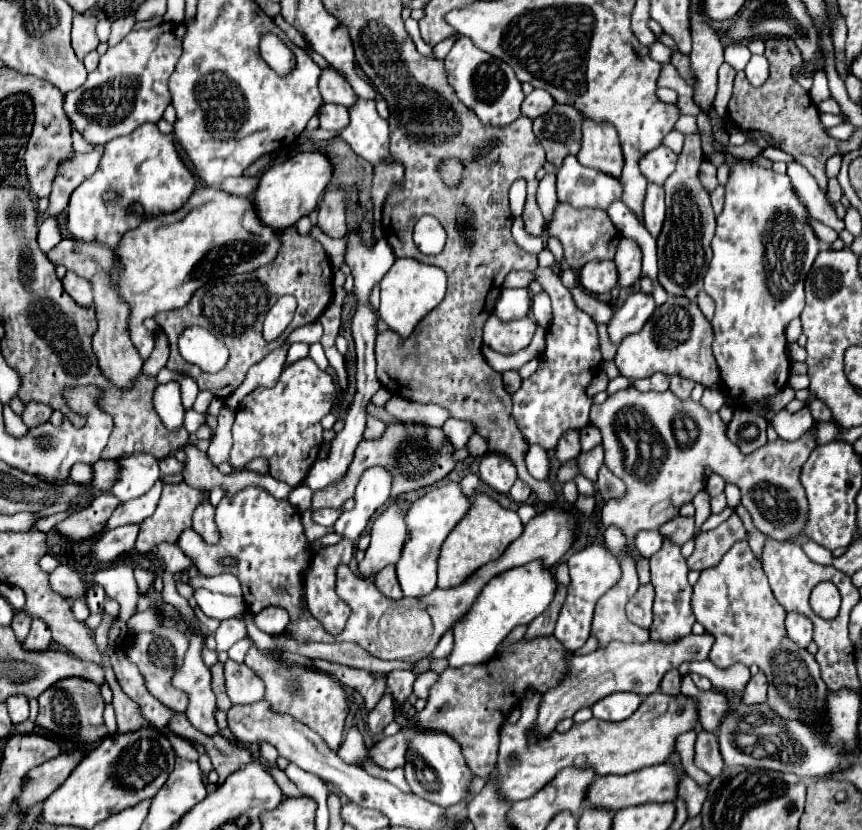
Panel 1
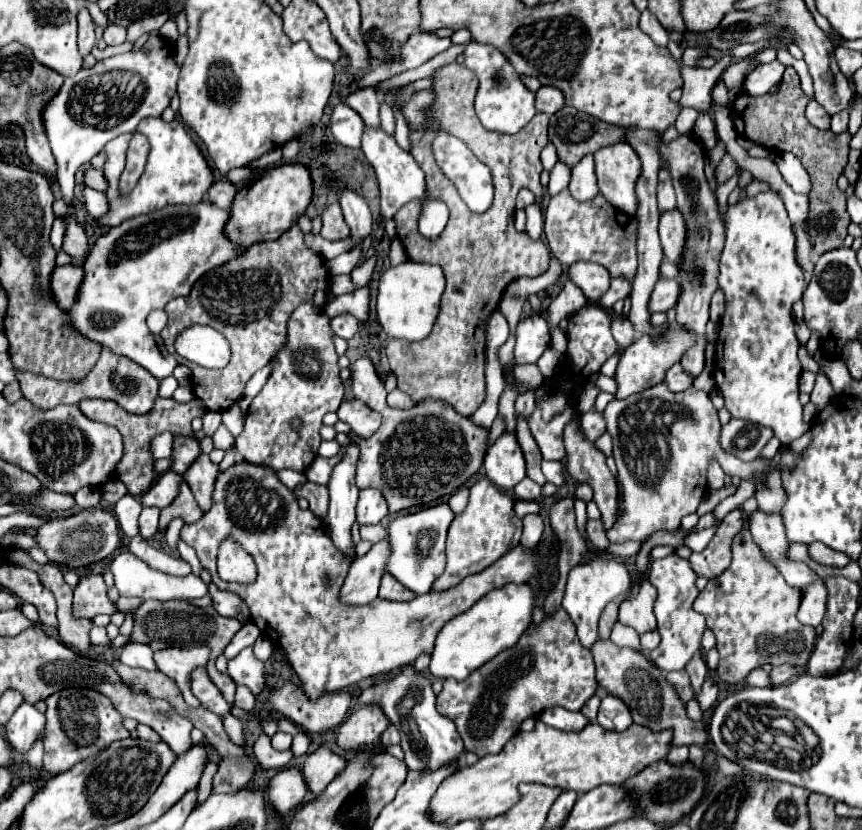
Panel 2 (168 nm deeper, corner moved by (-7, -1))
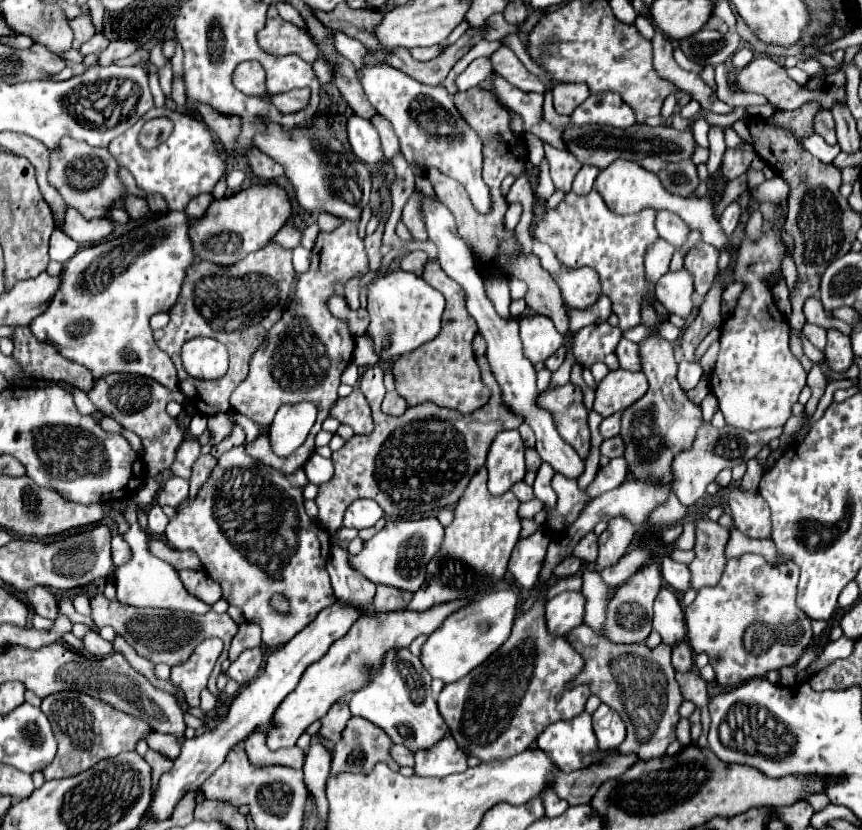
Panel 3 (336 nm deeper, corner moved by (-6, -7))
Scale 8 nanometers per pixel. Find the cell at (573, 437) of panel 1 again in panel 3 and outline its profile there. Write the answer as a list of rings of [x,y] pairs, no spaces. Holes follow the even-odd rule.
[[[614,413],[614,415],[606,417],[600,423],[600,433],[602,433],[604,439],[610,439],[610,437],[618,435],[618,431],[620,431],[620,419],[622,419],[622,413]]]

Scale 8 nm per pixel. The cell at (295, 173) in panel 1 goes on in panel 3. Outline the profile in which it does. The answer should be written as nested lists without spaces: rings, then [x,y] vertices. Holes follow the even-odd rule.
[[[254,185],[220,201],[212,201],[200,221],[190,223],[194,257],[218,265],[234,265],[248,253],[268,245],[290,217],[290,199],[278,185]]]

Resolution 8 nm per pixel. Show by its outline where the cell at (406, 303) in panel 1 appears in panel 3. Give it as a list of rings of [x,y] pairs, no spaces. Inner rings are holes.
[[[400,269],[368,285],[366,309],[370,315],[366,333],[372,339],[374,351],[382,361],[390,361],[418,349],[420,345],[432,341],[438,335],[444,311],[444,297],[424,279],[418,279],[414,273],[406,273]]]

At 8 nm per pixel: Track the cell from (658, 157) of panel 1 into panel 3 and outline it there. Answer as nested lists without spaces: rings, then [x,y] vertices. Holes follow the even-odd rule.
[[[658,211],[656,229],[658,229],[658,235],[674,247],[680,247],[690,235],[690,227],[670,211]]]

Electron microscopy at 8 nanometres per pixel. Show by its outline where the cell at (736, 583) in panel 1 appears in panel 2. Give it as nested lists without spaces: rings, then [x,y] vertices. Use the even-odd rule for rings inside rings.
[[[747,527],[739,535],[735,535],[731,551],[733,551],[733,561],[731,561],[729,569],[723,575],[707,581],[707,587],[699,593],[699,597],[693,603],[693,609],[705,615],[707,627],[717,637],[717,651],[721,655],[717,675],[727,683],[741,683],[747,673],[751,673],[755,667],[763,667],[765,663],[769,663],[769,665],[785,665],[787,663],[791,667],[799,667],[801,675],[807,673],[807,661],[815,647],[815,629],[801,625],[795,617],[797,609],[799,609],[799,601],[801,601],[799,591],[789,587],[783,581],[781,573],[765,561],[763,553],[755,545]]]

